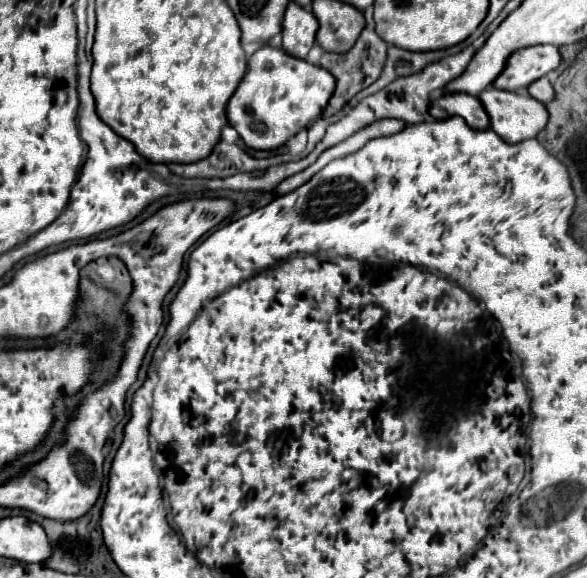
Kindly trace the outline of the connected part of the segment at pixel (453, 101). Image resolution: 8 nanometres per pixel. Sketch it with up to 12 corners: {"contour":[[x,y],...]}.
{"contour":[[453,92],[429,104],[437,120],[461,116],[469,128],[489,120],[475,96]]}

